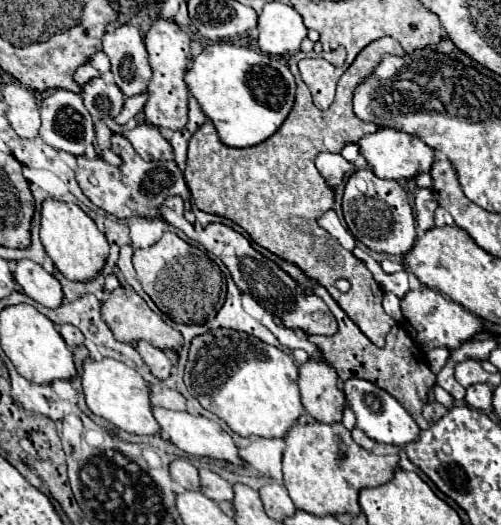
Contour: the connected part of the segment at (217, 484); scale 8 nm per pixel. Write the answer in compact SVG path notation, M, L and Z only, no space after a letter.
M199 468L199 478L201 478L201 492L215 500L215 502L221 502L221 500L231 500L233 492L231 492L231 484L225 482L221 476L217 476L215 472L207 470L207 468Z

